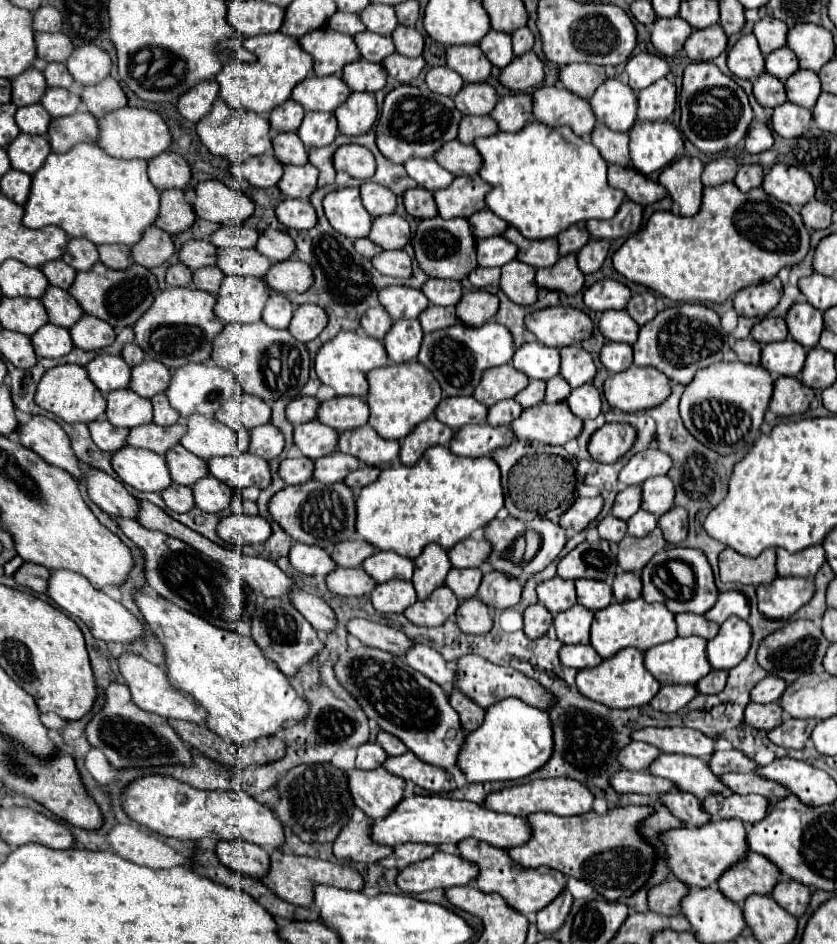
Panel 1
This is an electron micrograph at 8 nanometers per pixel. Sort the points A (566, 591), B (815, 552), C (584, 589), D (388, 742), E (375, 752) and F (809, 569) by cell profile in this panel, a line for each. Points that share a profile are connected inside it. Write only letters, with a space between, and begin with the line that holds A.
A
B F
C
D
E

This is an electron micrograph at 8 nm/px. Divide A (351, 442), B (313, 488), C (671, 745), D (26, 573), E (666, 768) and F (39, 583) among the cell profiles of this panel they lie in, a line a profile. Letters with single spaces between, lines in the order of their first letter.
A
B
C
D F
E

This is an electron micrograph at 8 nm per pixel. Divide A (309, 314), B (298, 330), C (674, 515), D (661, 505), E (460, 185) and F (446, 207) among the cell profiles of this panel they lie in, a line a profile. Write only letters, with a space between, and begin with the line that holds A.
A B
C
D
E F

